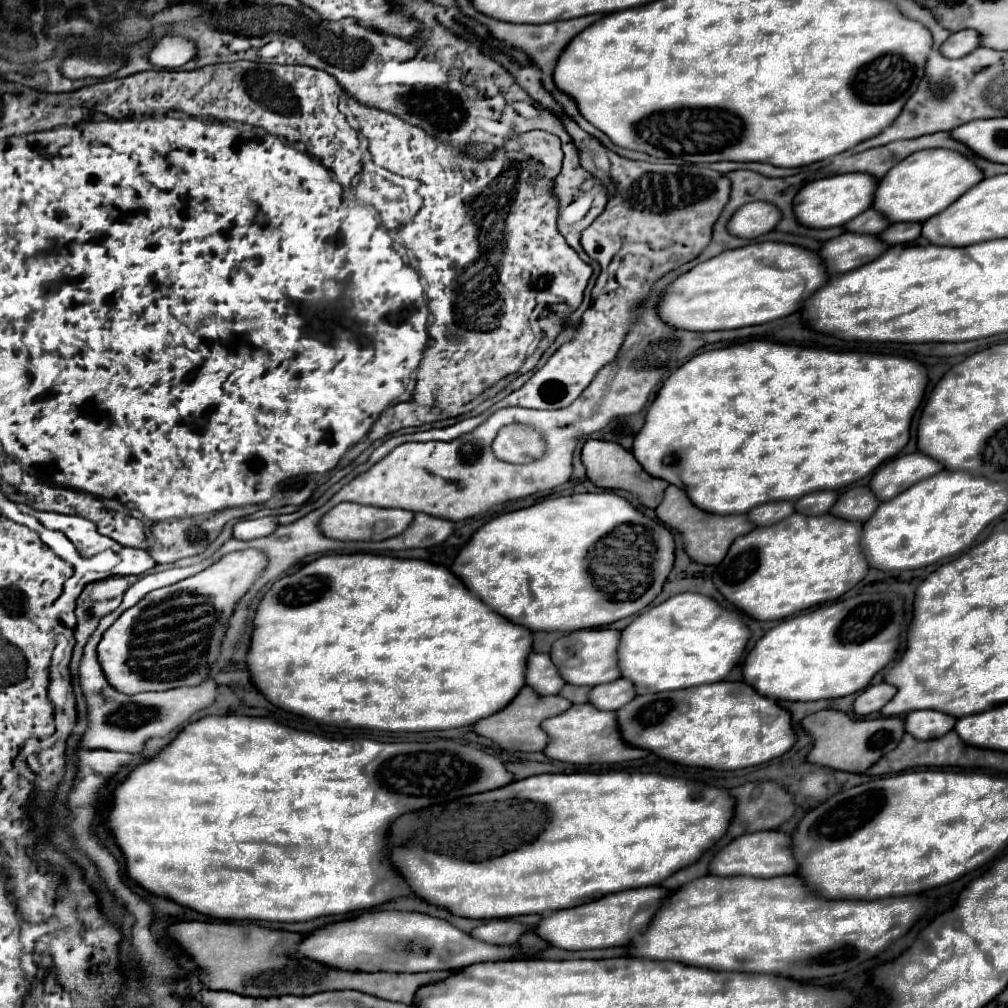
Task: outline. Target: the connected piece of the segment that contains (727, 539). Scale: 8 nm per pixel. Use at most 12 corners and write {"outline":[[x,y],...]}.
{"outline":[[668,485],[656,515],[684,535],[686,553],[718,565],[748,515],[712,515]]}

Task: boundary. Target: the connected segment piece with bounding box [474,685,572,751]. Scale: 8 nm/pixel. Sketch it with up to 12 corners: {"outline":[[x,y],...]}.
{"outline":[[528,685],[496,715],[474,725],[504,749],[542,751],[544,719],[572,703]]}

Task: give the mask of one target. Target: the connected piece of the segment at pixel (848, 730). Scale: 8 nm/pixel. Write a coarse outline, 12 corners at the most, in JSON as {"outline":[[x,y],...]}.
{"outline":[[818,711],[808,761],[866,773],[898,747],[902,717]]}

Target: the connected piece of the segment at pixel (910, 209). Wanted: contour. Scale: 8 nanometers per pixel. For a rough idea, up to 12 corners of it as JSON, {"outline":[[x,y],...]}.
{"outline":[[950,149],[916,151],[878,183],[890,221],[942,213],[984,179]]}

